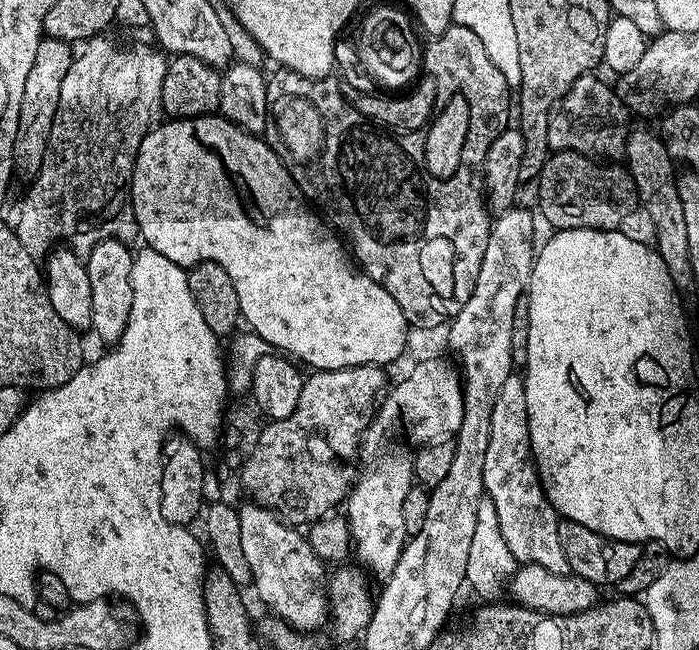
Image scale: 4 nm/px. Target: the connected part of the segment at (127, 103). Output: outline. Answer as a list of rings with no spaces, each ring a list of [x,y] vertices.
[[[108,34],[83,41],[81,48],[84,49],[79,50],[69,73],[62,80],[57,113],[41,168],[31,181],[32,189],[20,208],[20,217],[14,220],[18,238],[31,256],[47,257],[61,242],[77,254],[87,254],[103,240],[132,242],[132,239],[137,239],[136,215],[130,191],[132,172],[136,168],[136,155],[144,135],[153,127],[156,112],[158,116],[161,111],[162,78],[166,78],[168,65],[165,53],[149,44],[119,44]]]

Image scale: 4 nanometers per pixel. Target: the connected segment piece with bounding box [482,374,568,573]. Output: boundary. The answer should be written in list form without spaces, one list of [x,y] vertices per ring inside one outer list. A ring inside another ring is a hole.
[[[513,374],[506,378],[494,402],[494,410],[490,414],[490,442],[486,445],[486,462],[482,462],[482,478],[485,493],[493,500],[497,507],[498,526],[506,540],[510,553],[520,564],[537,564],[551,572],[568,572],[566,554],[562,550],[562,542],[558,538],[558,526],[561,517],[548,500],[544,492],[544,485],[540,478],[540,471],[536,469],[536,458],[532,455],[530,442],[530,422],[526,410],[526,386],[523,375]]]

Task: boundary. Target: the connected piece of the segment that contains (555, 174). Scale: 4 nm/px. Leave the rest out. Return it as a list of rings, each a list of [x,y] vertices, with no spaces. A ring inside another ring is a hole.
[[[552,152],[538,177],[538,207],[553,229],[605,228],[616,230],[622,218],[638,206],[634,178],[627,167],[601,162],[580,152]]]

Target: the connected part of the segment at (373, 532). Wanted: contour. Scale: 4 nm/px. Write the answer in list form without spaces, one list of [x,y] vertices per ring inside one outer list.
[[[388,452],[377,462],[376,468],[363,476],[364,473],[353,483],[346,497],[346,519],[352,535],[354,556],[361,560],[359,563],[365,569],[368,567],[377,576],[377,581],[383,582],[394,566],[398,566],[398,558],[410,539],[402,518],[402,504],[414,485],[413,457],[404,452]]]

